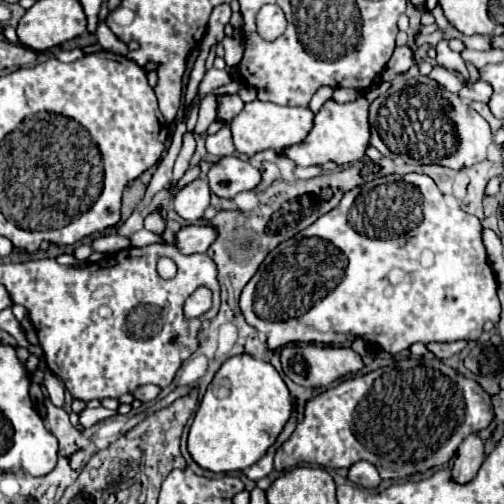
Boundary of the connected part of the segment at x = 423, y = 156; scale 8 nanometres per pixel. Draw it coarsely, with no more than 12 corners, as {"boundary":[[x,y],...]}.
{"boundary":[[434,79],[370,103],[370,143],[404,163],[472,167],[486,119]]}

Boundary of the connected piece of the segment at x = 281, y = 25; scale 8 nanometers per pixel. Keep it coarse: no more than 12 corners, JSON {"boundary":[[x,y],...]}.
{"boundary":[[266,4],[256,17],[264,41],[278,39],[286,17],[276,4]]}

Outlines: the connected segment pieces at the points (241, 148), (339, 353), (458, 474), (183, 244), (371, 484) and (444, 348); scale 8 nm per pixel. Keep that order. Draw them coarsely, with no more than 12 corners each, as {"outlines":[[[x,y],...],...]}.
{"outlines":[[[246,103],[230,125],[236,151],[252,157],[304,141],[308,107]],[[286,345],[284,373],[310,389],[358,373],[362,357],[348,347]],[[470,435],[452,467],[454,483],[468,483],[484,461],[484,443]],[[206,223],[186,225],[176,247],[206,253],[216,239],[216,229]],[[366,461],[352,465],[348,479],[366,489],[382,481],[376,467]],[[468,341],[430,343],[428,349],[440,357],[452,357]]]}

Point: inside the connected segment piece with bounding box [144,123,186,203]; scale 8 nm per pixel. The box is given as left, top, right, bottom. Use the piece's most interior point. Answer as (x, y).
(163, 172)

